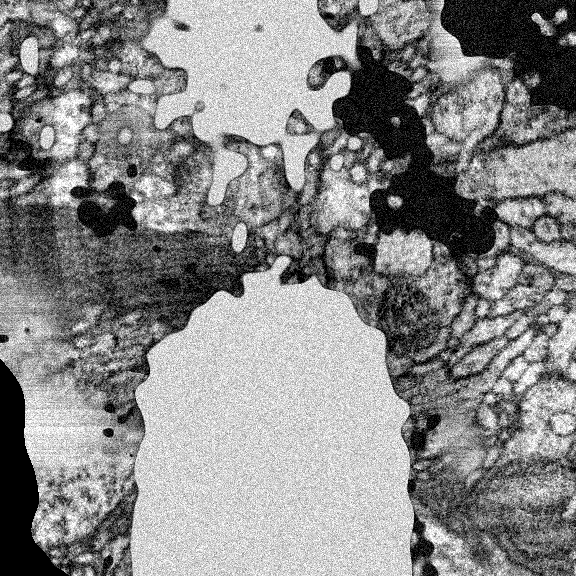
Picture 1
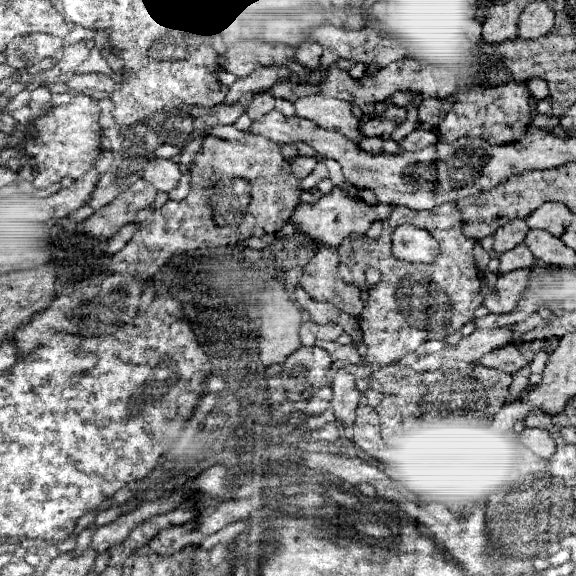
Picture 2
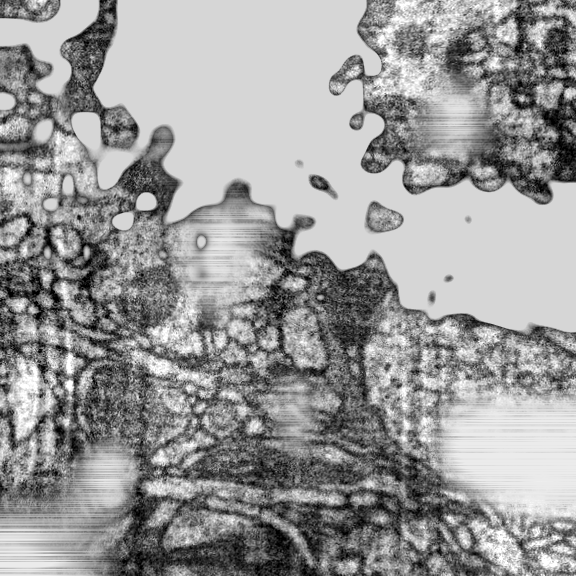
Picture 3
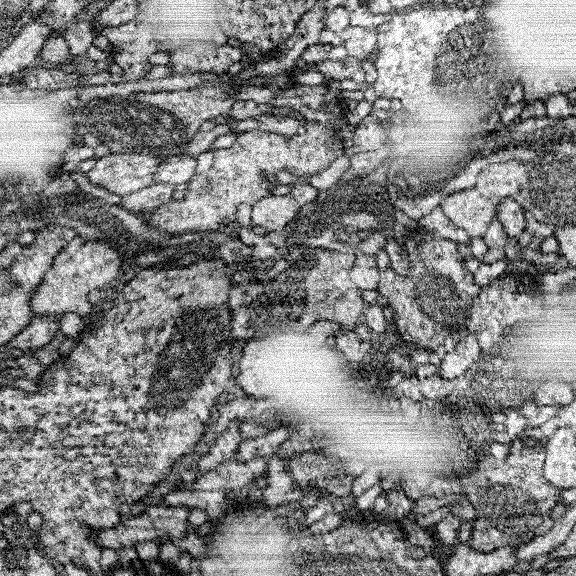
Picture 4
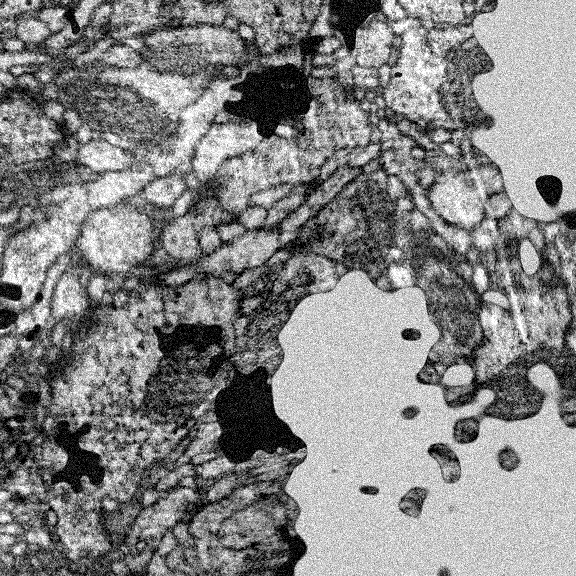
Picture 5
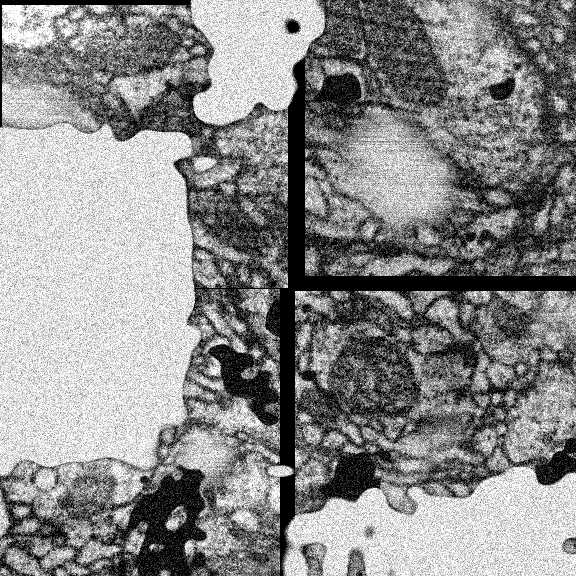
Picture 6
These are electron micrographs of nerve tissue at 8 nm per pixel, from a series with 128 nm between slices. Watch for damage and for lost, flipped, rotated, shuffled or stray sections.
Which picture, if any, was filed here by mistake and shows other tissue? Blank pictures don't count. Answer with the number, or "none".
none

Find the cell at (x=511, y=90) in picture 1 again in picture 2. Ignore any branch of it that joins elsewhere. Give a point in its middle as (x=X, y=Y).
(x=542, y=121)

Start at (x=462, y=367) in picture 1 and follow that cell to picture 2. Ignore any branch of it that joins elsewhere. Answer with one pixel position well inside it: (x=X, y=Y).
(x=511, y=358)

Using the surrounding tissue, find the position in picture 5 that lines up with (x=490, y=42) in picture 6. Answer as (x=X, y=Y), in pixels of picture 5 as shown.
(x=109, y=345)

